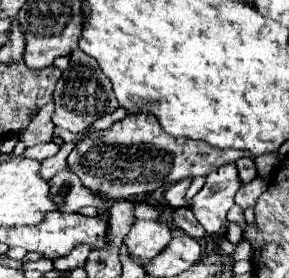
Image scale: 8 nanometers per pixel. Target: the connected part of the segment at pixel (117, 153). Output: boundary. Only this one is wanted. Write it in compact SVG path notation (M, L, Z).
M128 114L124 120L120 120L120 122L116 122L114 126L110 126L108 130L100 130L100 132L92 132L88 138L84 138L82 142L78 142L76 144L76 148L70 152L70 156L68 156L68 168L82 180L82 184L86 186L86 188L90 188L92 192L96 192L98 196L102 196L102 198L106 198L106 200L128 200L128 198L142 198L142 196L150 196L150 194L154 194L154 190L162 190L162 188L168 188L168 186L172 186L174 182L178 182L178 180L184 180L184 178L194 178L194 176L208 176L212 170L216 170L216 168L220 168L220 166L224 166L224 164L228 164L228 162L236 162L238 158L242 158L242 156L250 156L250 154L244 154L244 150L216 150L214 146L208 146L206 142L200 142L200 140L190 140L190 138L172 138L170 134L166 134L164 130L162 130L162 126L158 124L158 120L156 120L156 116L154 114Z

